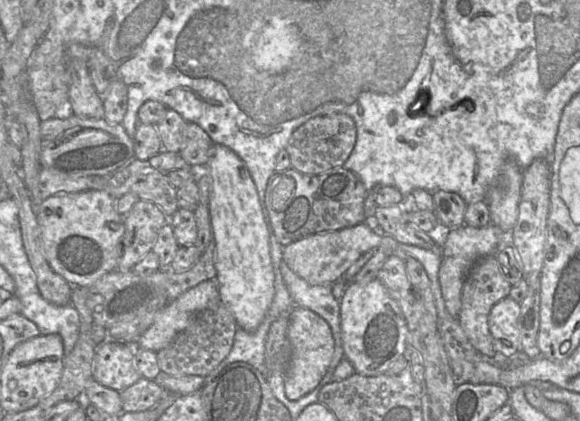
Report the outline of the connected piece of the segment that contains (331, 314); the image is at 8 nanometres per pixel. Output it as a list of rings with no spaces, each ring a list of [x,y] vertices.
[[[282,260],[280,272],[290,293],[293,304],[307,308],[322,317],[330,326],[334,339],[334,350],[328,367],[335,371],[344,357],[340,325],[340,302],[331,292],[333,284],[309,284]]]

